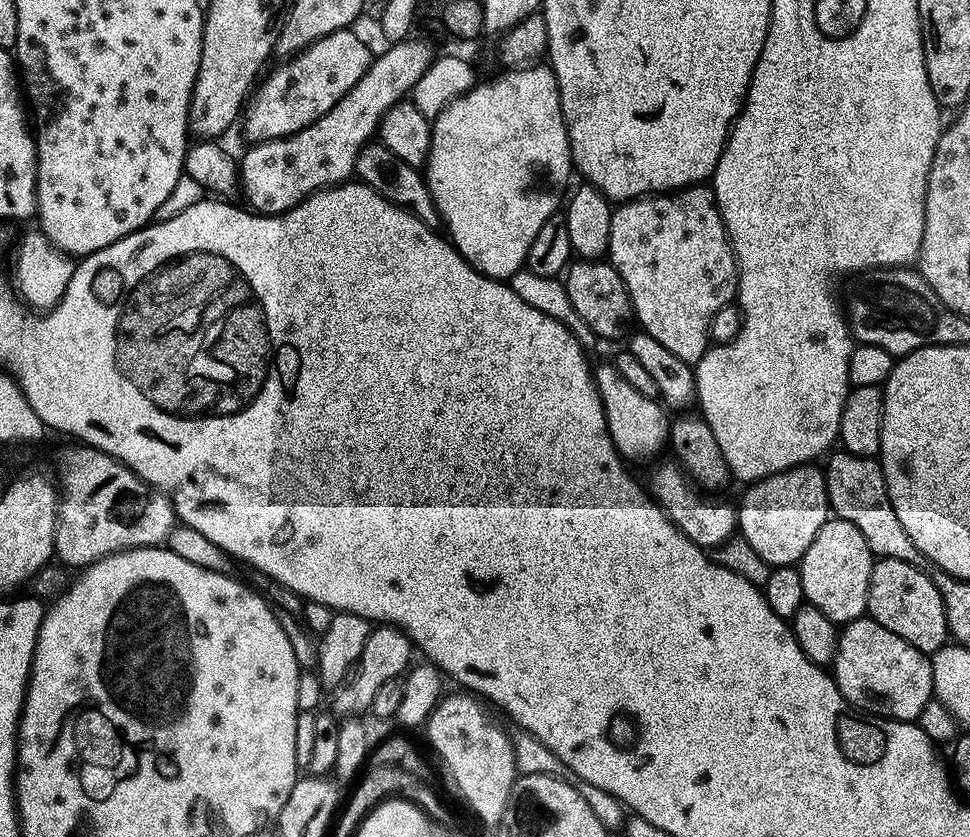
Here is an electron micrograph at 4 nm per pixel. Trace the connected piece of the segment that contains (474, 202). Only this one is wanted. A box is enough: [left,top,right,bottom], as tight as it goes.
[422,64,574,282]

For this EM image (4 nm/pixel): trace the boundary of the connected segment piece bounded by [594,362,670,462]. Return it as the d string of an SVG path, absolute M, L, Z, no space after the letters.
M615 363L595 365L594 375L606 414L606 426L621 457L628 462L648 460L666 448L670 416L667 416L665 405L646 394L638 394L638 390L618 374Z

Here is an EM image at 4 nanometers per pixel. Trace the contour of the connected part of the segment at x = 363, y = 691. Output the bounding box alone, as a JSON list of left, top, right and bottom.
[330,624,414,718]

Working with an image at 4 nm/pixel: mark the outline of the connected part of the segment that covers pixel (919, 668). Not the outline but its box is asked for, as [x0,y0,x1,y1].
[834,614,933,722]

